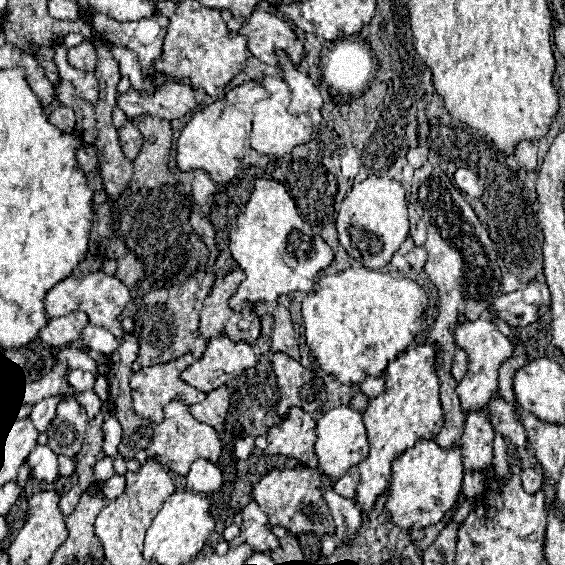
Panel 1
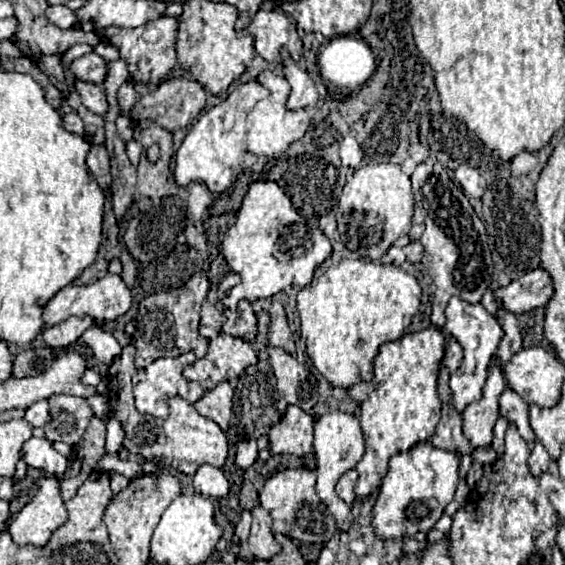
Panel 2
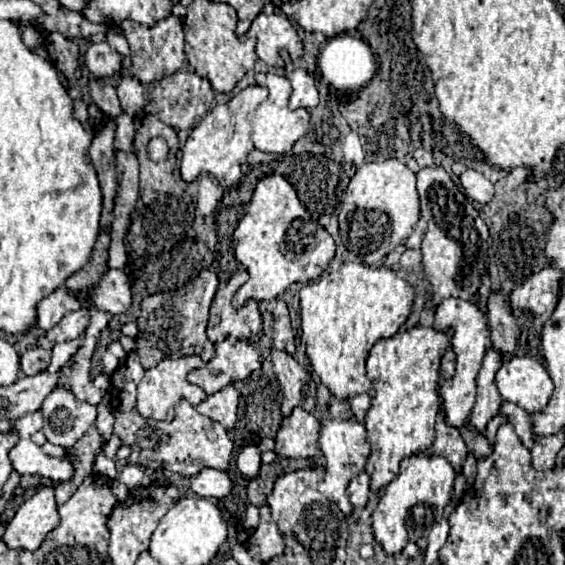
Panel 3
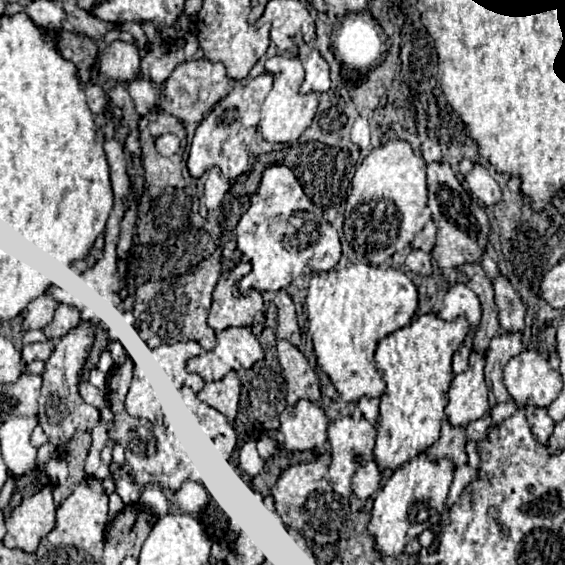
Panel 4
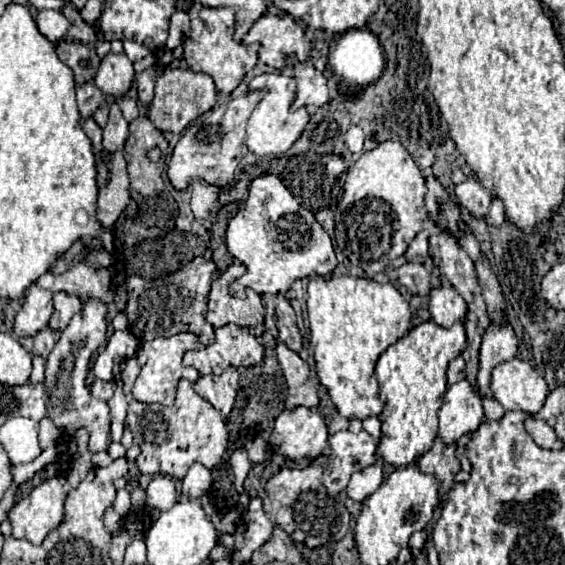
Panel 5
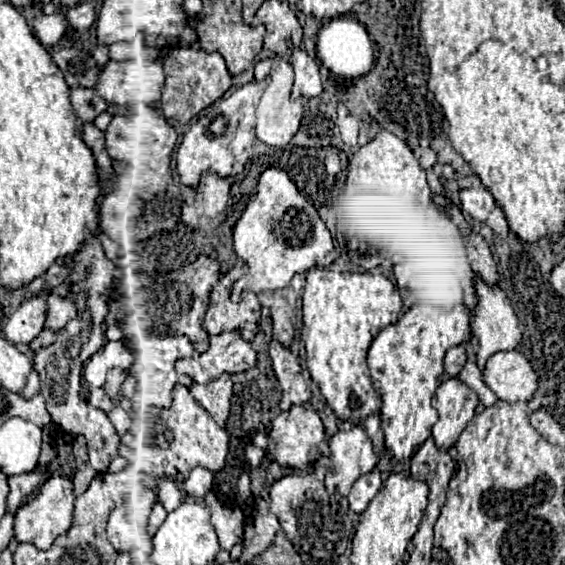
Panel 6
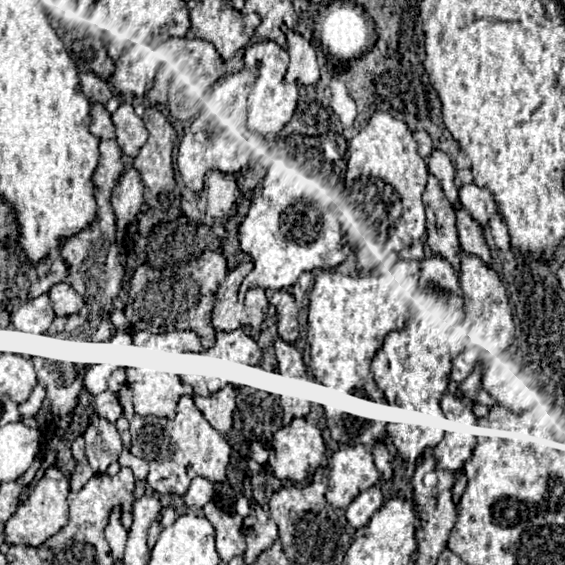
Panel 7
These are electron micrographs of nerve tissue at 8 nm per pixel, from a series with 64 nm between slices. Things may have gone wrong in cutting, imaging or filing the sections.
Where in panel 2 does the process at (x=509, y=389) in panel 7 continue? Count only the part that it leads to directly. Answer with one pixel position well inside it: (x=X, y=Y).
(x=539, y=378)

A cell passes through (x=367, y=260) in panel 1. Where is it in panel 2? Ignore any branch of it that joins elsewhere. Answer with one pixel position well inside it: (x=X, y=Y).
(x=375, y=209)

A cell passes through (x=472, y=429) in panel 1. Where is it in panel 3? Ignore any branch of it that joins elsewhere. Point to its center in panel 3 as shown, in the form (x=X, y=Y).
(x=489, y=400)

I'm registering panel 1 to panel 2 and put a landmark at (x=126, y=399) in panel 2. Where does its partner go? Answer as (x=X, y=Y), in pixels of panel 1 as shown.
(x=123, y=401)

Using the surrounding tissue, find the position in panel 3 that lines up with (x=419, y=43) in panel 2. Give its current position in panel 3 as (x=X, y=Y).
(x=420, y=49)

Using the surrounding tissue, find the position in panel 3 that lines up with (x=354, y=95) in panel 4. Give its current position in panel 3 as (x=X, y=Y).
(x=344, y=110)

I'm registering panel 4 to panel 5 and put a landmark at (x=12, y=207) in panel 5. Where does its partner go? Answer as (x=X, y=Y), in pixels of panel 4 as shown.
(x=28, y=208)

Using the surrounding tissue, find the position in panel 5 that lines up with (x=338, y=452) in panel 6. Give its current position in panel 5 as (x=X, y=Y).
(x=339, y=450)

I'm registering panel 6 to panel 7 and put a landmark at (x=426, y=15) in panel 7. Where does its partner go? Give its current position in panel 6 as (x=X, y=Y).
(x=431, y=35)

